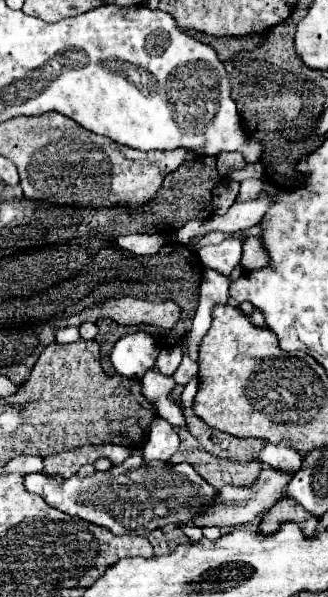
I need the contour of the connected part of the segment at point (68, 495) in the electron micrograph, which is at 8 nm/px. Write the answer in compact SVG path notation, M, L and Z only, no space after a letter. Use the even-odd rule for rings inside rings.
M156 416L148 434L148 442L144 446L144 456L142 448L132 448L132 454L120 466L112 466L106 472L94 472L86 478L80 478L76 474L72 478L46 476L44 472L26 474L24 486L28 492L42 496L60 512L78 516L96 526L104 526L116 536L146 536L170 522L192 522L192 518L196 518L216 498L216 490L198 472L194 472L190 464L168 462L170 456L178 450L178 442L180 440L176 430L168 422L164 422L164 418ZM144 458L162 462L144 462Z

